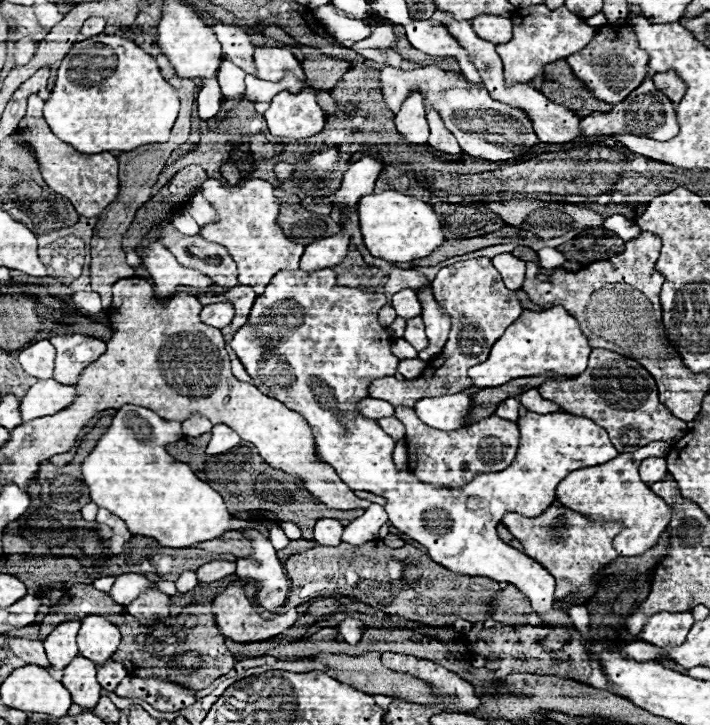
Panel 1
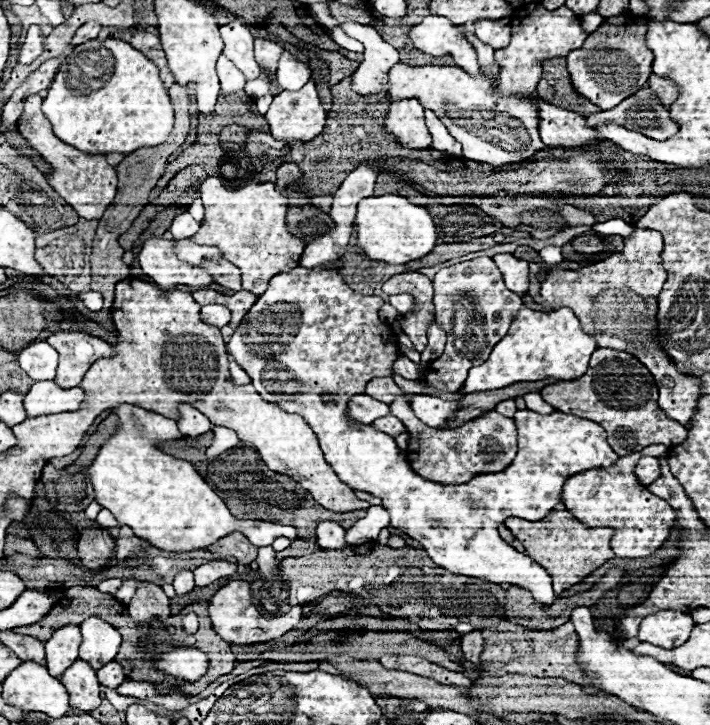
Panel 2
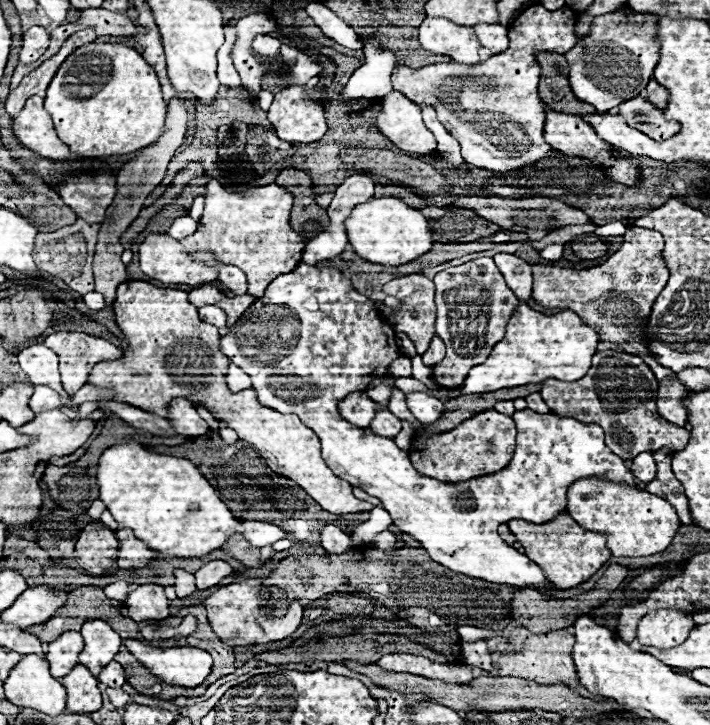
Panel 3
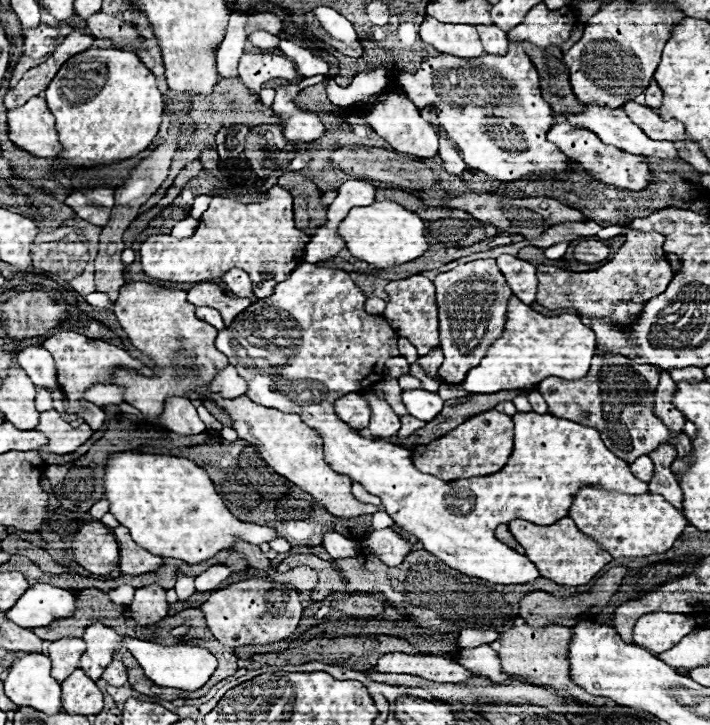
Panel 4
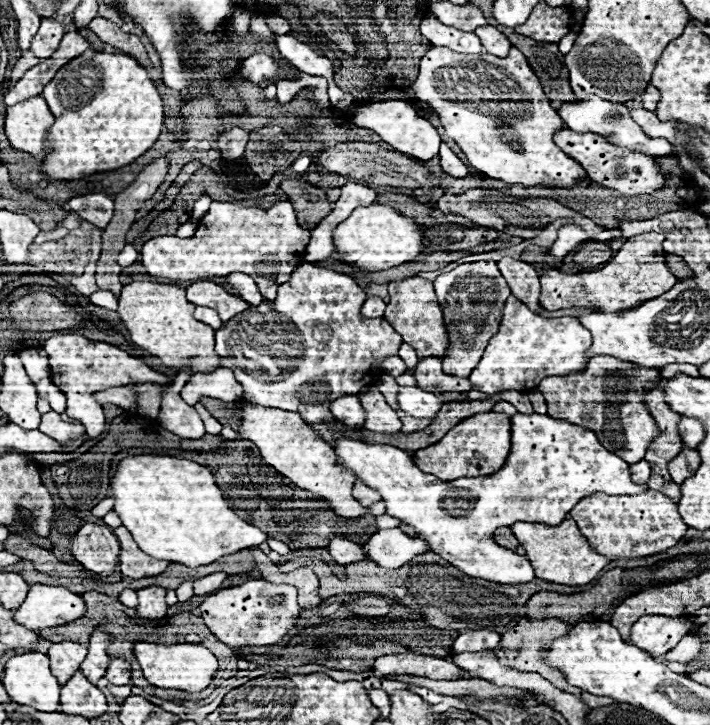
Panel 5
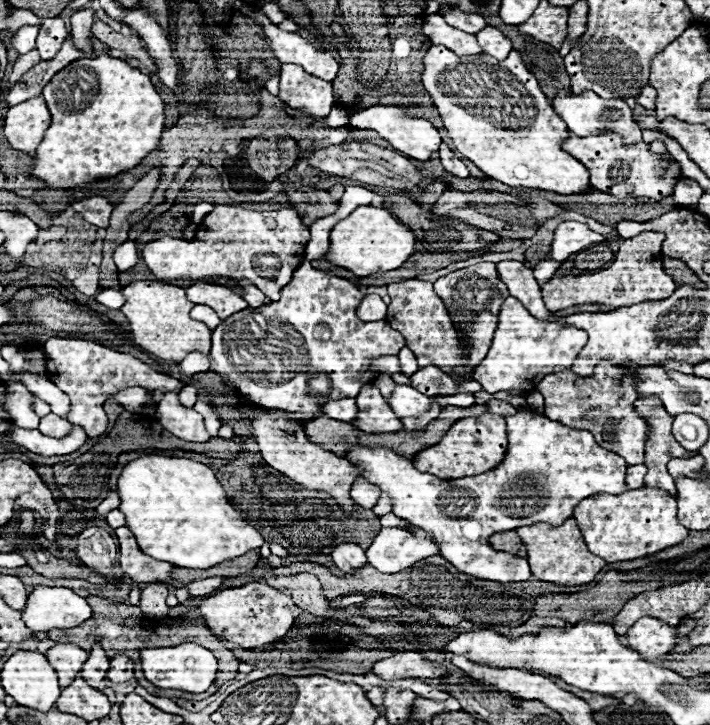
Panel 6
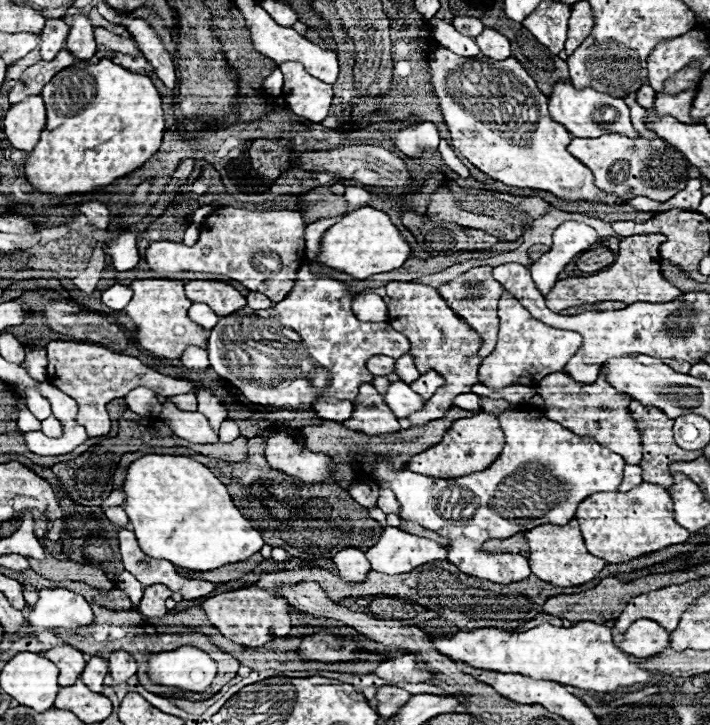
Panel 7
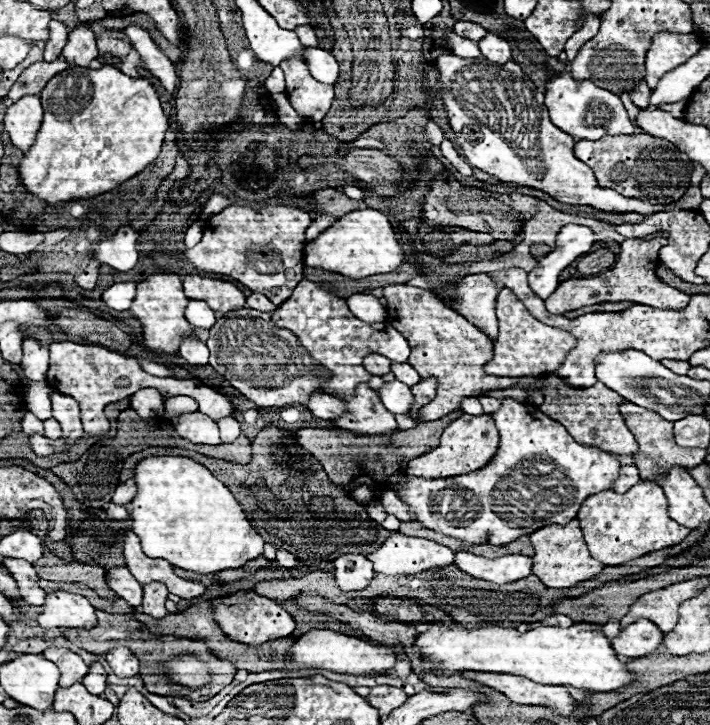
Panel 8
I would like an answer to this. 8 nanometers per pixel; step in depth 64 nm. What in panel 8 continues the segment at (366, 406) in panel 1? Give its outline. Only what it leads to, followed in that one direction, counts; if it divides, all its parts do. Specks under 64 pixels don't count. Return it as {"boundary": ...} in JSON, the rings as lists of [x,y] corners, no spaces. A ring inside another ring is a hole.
{"boundary":[[[312,392],[312,394],[310,394],[310,400],[308,400],[308,404],[306,404],[306,408],[308,408],[316,418],[334,420],[334,418],[338,418],[338,416],[346,410],[346,404],[340,402],[340,400],[334,398],[334,396],[330,396],[330,394]]]}

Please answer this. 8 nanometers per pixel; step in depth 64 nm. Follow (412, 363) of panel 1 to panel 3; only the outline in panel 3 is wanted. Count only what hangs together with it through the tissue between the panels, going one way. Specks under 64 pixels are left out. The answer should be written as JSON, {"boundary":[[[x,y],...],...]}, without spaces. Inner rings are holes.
{"boundary":[[[398,356],[396,360],[392,360],[390,364],[390,372],[388,372],[392,378],[400,378],[400,376],[410,376],[412,374],[412,364],[410,364],[410,358],[406,356]]]}

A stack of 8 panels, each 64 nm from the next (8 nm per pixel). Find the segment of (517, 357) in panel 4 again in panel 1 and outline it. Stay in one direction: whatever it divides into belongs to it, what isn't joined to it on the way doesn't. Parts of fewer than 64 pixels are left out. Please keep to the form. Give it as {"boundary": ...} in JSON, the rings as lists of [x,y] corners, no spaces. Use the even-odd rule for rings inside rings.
{"boundary":[[[562,306],[550,310],[524,310],[520,318],[510,324],[504,336],[492,346],[486,362],[470,368],[474,388],[496,388],[520,376],[542,376],[542,372],[556,372],[558,376],[580,376],[586,370],[592,346],[580,332],[578,320],[570,316]]]}

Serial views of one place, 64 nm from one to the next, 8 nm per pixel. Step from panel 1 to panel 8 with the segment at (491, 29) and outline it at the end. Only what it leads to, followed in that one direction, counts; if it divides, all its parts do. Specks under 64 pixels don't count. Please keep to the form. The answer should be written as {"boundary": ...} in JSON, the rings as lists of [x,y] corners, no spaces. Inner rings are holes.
{"boundary":[[[488,32],[486,38],[482,38],[478,42],[478,46],[482,50],[482,56],[486,60],[490,60],[490,62],[506,64],[506,60],[512,60],[512,48],[510,48],[510,44],[504,38],[500,38],[500,36],[492,34],[492,32]]]}

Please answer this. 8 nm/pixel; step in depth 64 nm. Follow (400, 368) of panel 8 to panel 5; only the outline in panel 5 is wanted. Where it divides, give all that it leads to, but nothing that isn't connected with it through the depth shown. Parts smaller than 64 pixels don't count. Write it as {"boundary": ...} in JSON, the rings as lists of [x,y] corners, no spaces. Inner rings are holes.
{"boundary":[[[402,342],[398,356],[402,356],[402,360],[406,360],[406,368],[408,368],[408,370],[414,370],[414,368],[416,368],[418,358],[416,358],[416,352],[414,352],[414,348],[412,348],[412,346],[408,346],[408,344],[404,344],[404,342]]]}

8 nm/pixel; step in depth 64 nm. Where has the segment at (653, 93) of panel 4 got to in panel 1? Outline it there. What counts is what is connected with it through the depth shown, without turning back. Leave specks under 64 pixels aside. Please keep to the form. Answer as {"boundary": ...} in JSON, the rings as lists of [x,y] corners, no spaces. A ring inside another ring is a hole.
{"boundary":[[[674,72],[654,74],[652,80],[660,92],[666,92],[666,96],[670,96],[670,100],[674,100],[674,104],[678,104],[682,100],[682,96],[686,92],[686,84]]]}

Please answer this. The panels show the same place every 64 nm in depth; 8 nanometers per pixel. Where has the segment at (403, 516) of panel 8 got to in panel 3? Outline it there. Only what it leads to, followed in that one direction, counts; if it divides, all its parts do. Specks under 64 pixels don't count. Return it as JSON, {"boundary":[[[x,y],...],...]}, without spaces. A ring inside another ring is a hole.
{"boundary":[[[132,280],[124,282],[118,286],[118,296],[114,302],[114,312],[116,312],[116,322],[120,330],[124,332],[128,340],[128,350],[124,352],[122,360],[112,360],[112,362],[102,362],[94,366],[94,372],[90,374],[90,384],[100,386],[100,388],[112,388],[114,390],[114,402],[126,402],[134,408],[166,416],[168,412],[168,402],[174,398],[188,398],[194,404],[202,404],[208,412],[212,412],[214,418],[222,422],[222,426],[232,428],[238,432],[240,440],[250,442],[256,446],[260,456],[266,460],[266,464],[280,476],[294,480],[300,488],[304,488],[326,512],[330,514],[356,514],[356,512],[370,512],[374,506],[368,502],[362,502],[354,498],[352,486],[346,484],[346,480],[338,480],[334,472],[324,464],[320,456],[320,440],[318,436],[306,428],[296,414],[282,414],[272,408],[260,406],[256,400],[256,394],[252,388],[232,394],[224,382],[226,370],[228,370],[228,358],[220,352],[218,342],[220,334],[218,328],[202,322],[198,318],[198,310],[194,304],[188,302],[188,292],[184,290],[174,290],[174,288],[156,288],[148,282]]]}

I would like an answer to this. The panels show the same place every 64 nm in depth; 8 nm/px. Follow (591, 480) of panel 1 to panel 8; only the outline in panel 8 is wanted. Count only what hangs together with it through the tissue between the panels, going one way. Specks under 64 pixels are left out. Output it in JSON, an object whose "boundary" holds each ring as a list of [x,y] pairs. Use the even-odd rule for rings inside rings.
{"boundary":[[[640,482],[626,494],[604,490],[586,498],[580,506],[578,520],[592,558],[602,562],[604,566],[618,566],[644,554],[680,544],[690,530],[674,522],[666,514],[666,508],[668,502],[662,488],[652,482]]]}

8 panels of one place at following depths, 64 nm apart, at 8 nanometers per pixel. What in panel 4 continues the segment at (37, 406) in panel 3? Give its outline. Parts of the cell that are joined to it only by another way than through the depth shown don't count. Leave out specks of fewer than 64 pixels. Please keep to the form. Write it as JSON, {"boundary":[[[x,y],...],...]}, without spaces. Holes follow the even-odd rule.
{"boundary":[[[38,388],[38,394],[36,394],[36,410],[38,410],[38,412],[52,410],[52,398],[50,398],[50,392],[44,390],[44,388]]]}

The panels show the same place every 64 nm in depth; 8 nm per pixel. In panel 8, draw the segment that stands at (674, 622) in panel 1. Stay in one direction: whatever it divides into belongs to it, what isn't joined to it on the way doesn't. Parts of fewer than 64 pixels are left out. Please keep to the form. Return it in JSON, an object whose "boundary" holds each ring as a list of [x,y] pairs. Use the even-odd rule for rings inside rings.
{"boundary":[[[636,620],[634,624],[620,630],[616,638],[612,638],[612,648],[618,656],[626,658],[642,658],[654,654],[662,644],[662,632],[650,620]]]}

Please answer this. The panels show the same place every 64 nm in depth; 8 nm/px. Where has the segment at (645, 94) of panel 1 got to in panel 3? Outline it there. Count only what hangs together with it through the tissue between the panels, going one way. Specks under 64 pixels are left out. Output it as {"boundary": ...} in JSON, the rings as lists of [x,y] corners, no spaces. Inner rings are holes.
{"boundary":[[[636,96],[632,100],[626,100],[624,104],[620,104],[618,108],[614,108],[612,112],[620,114],[626,118],[626,122],[644,132],[646,136],[650,136],[652,140],[668,140],[670,136],[676,136],[680,132],[680,124],[674,120],[664,120],[662,110],[658,110],[656,106],[652,106],[646,98]]]}

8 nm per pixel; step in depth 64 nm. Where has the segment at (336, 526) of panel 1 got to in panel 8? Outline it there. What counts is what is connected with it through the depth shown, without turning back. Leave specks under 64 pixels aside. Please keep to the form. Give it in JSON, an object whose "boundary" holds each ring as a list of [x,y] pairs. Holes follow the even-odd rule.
{"boundary":[[[344,554],[334,560],[336,566],[336,584],[344,592],[358,592],[362,588],[368,588],[370,580],[374,578],[372,564],[366,556],[358,554]]]}

